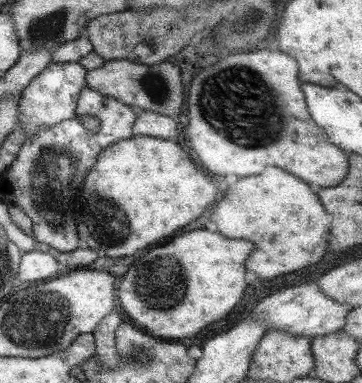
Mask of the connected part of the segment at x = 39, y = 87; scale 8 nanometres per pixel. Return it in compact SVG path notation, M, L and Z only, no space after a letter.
M49 63L22 89L17 102L16 127L25 132L25 141L32 139L41 129L58 125L61 121L74 118L75 104L79 92L86 87L86 71L77 63Z

